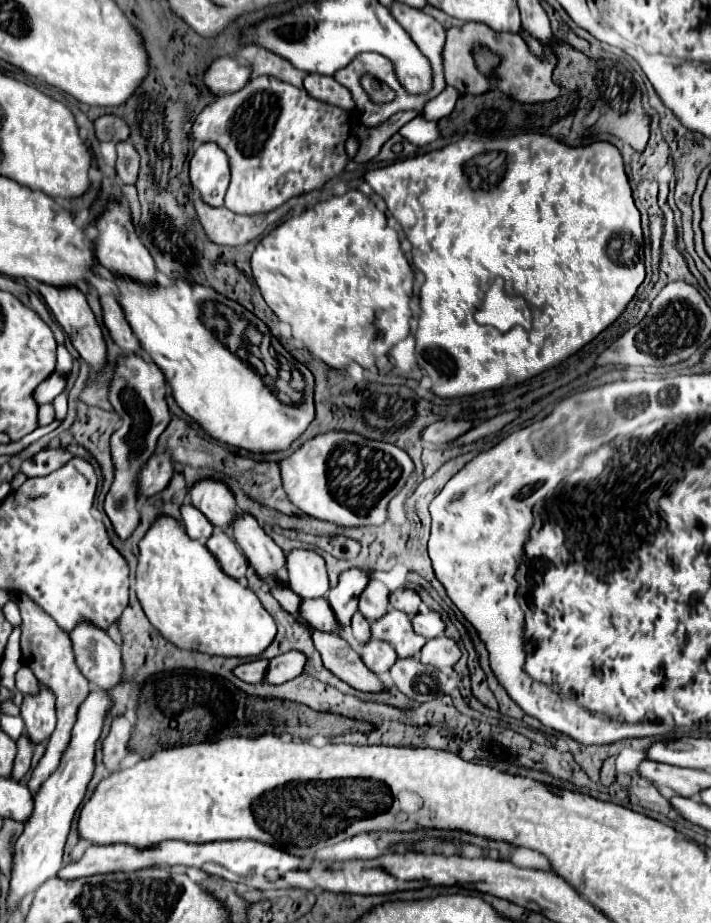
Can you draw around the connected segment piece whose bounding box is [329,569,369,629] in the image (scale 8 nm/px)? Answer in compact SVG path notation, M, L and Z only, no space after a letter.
M347 569L345 573L341 573L337 587L331 589L329 593L329 605L341 625L347 627L353 613L357 611L357 601L361 591L365 589L369 581L369 571L363 569Z

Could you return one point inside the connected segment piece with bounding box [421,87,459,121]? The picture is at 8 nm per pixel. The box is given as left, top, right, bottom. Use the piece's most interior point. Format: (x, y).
(443, 104)

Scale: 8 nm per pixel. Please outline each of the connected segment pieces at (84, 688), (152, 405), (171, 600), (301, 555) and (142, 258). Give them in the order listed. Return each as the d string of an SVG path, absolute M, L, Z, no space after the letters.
M9 595L13 601L17 599L17 605L21 609L21 651L23 651L23 663L35 673L35 677L41 681L43 687L51 689L55 695L55 707L57 707L57 729L53 731L53 735L49 737L47 743L47 751L45 757L39 761L39 765L33 769L33 777L29 781L29 791L37 793L37 789L41 787L41 783L57 769L61 753L65 751L69 739L71 739L71 729L77 721L77 709L83 703L83 699L89 695L89 681L83 677L83 673L79 671L77 663L75 663L75 655L73 655L73 645L67 633L61 633L61 629L57 627L57 623L43 613L41 609L37 609L37 605L29 599L29 597L15 597Z
M137 355L119 357L109 399L111 399L113 409L121 415L123 427L111 435L115 481L105 497L105 513L109 515L115 527L115 533L121 539L127 539L139 525L139 511L137 511L139 473L149 461L149 457L153 455L159 435L167 429L171 421L169 407L165 403L165 377L157 365L147 363L143 357L137 357Z
M159 517L139 543L137 599L159 633L179 649L219 657L257 657L275 639L277 625L257 595L221 573L201 541L189 539L173 517Z
M293 549L287 555L287 571L289 587L301 599L317 599L329 591L325 561L313 551Z
M111 203L109 211L105 211L105 215L97 219L95 227L99 229L99 239L95 241L95 257L115 279L125 277L125 279L145 283L145 285L159 283L153 257L149 255L147 247L139 241L135 227L131 223L131 213L125 203Z

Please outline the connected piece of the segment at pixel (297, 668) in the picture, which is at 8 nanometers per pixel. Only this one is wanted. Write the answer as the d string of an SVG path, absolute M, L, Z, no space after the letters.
M287 651L287 653L283 653L279 657L273 657L269 661L269 667L265 671L263 681L269 683L269 685L281 685L281 683L301 675L303 665L305 665L305 655L303 653Z

